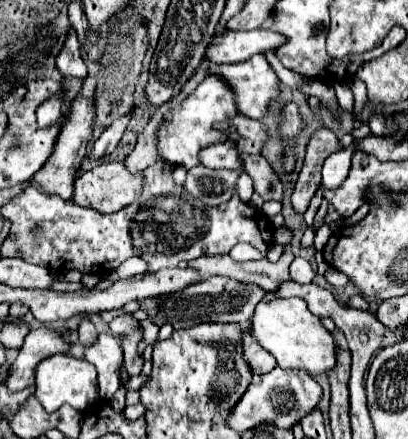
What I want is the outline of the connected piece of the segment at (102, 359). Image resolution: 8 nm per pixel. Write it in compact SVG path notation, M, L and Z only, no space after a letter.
M101 333L93 345L83 349L83 359L97 367L101 397L111 399L119 389L119 365L123 361L121 341L113 335Z

